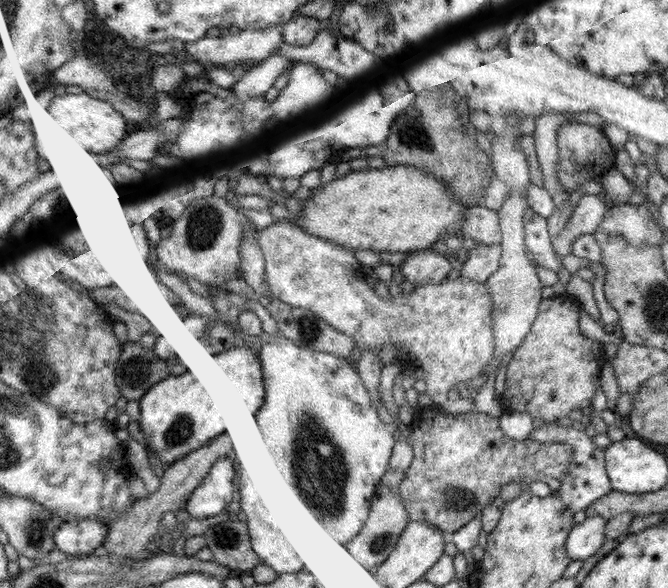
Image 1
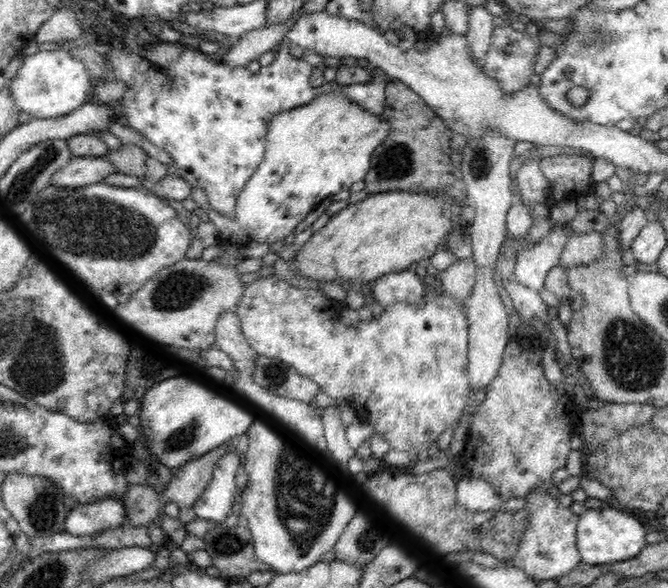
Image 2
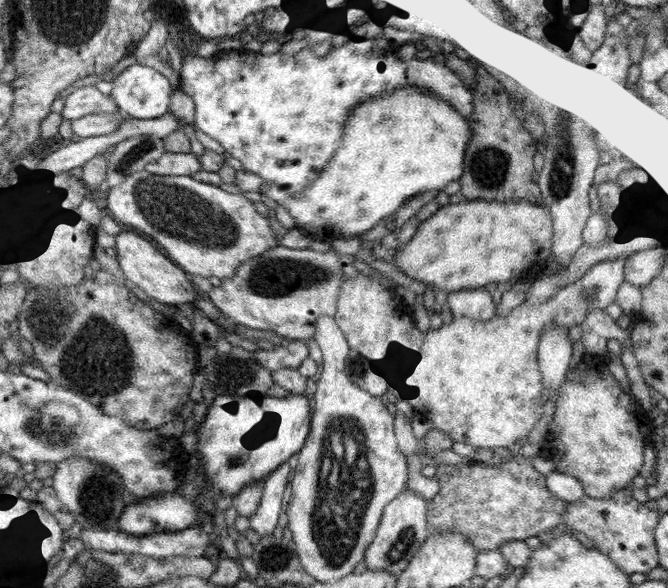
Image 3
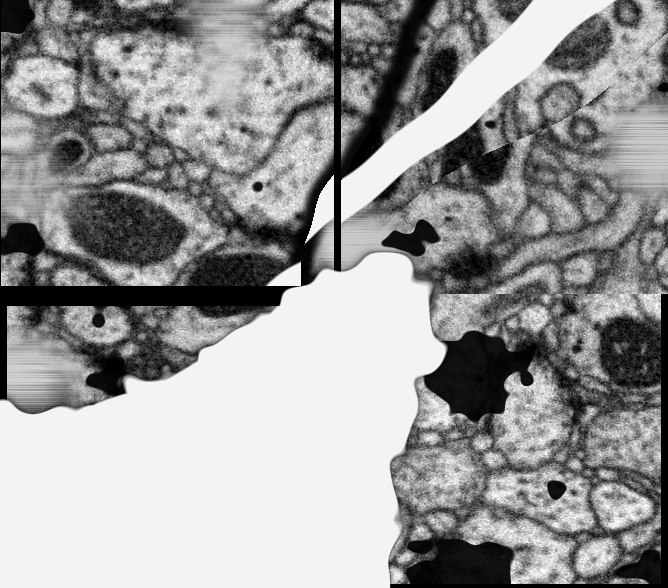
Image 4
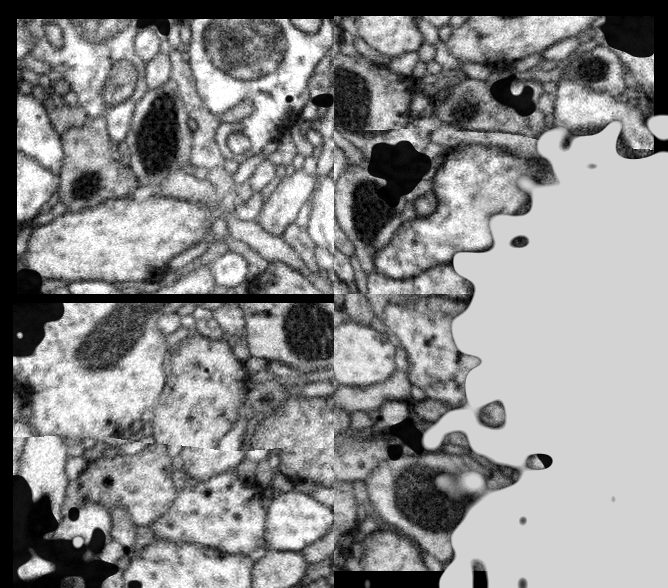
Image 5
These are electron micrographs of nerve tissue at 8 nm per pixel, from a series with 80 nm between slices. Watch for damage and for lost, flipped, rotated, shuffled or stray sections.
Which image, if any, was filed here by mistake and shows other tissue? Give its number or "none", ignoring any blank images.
none

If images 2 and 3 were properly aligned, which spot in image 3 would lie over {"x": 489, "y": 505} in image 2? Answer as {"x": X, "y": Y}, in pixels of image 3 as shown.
{"x": 581, "y": 496}

